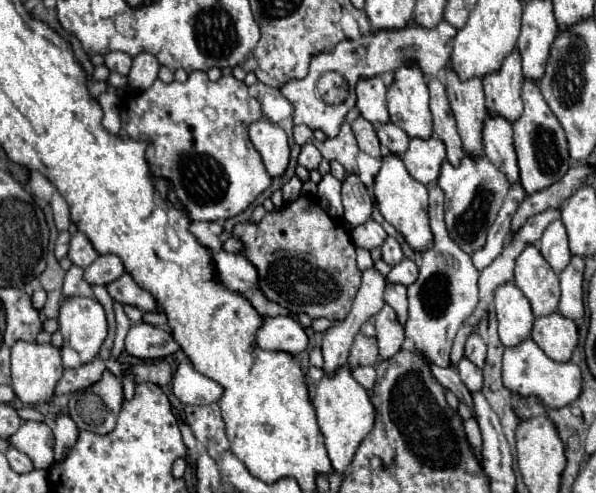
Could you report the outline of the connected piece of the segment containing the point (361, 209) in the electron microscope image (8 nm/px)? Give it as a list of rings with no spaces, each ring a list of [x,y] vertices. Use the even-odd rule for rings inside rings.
[[[348,175],[342,183],[342,203],[344,203],[344,223],[348,227],[358,227],[366,223],[372,215],[372,197],[356,175]]]

